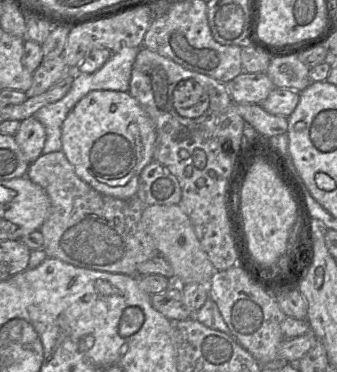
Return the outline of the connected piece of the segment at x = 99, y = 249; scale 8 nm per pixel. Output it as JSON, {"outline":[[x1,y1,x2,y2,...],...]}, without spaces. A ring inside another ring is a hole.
{"outline":[[62,151,41,154,33,163,29,165,26,176,33,183,41,186,50,199,50,208,48,211,48,215,39,229,44,238,43,250,47,254,47,257,57,258,77,267,137,276,137,269,140,264,159,255,155,240,146,231,144,224,142,222,142,212,145,206,143,202,137,196,128,199,117,199,98,192,76,175,74,167,68,161,68,159,66,158,65,154]]}

